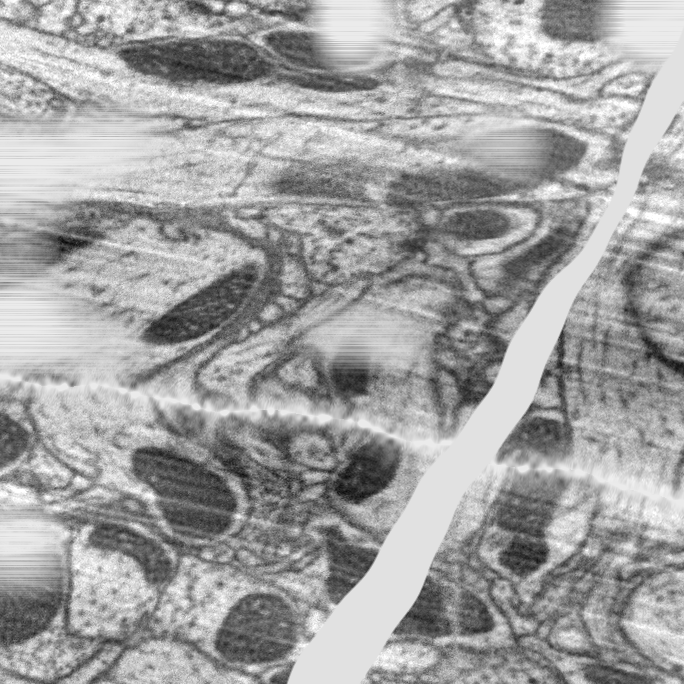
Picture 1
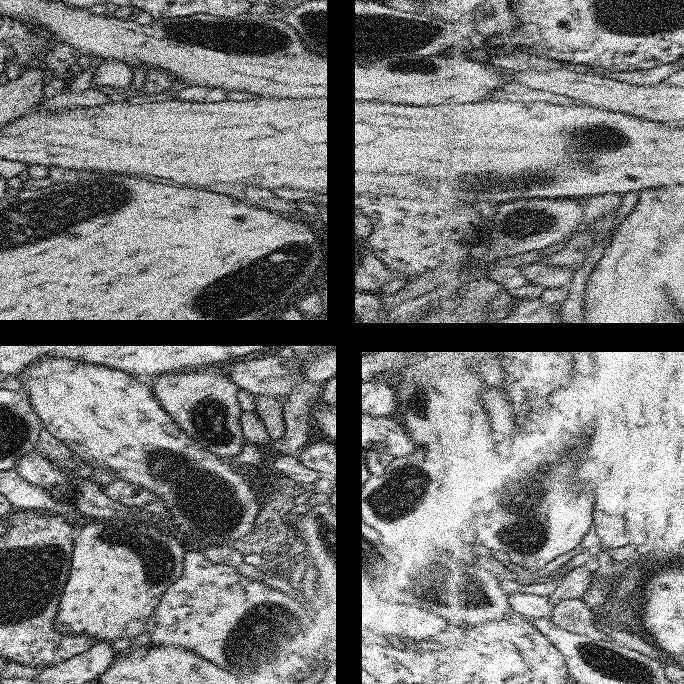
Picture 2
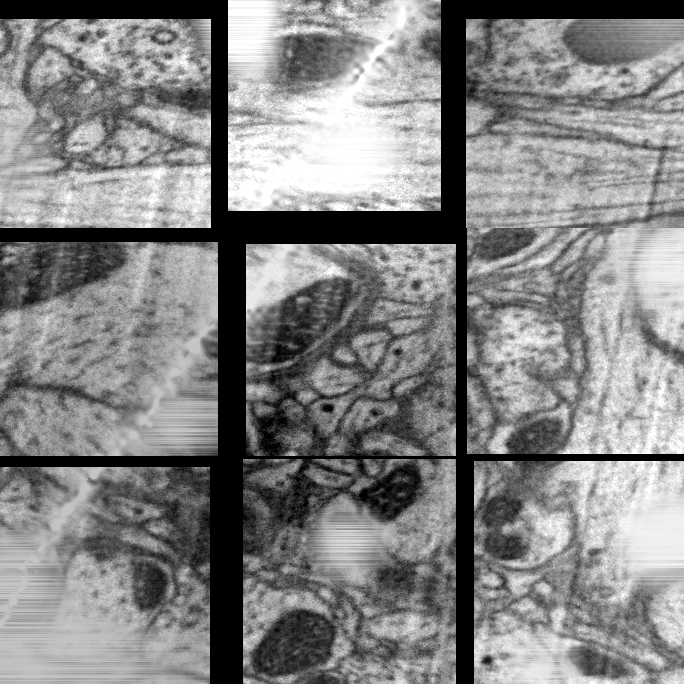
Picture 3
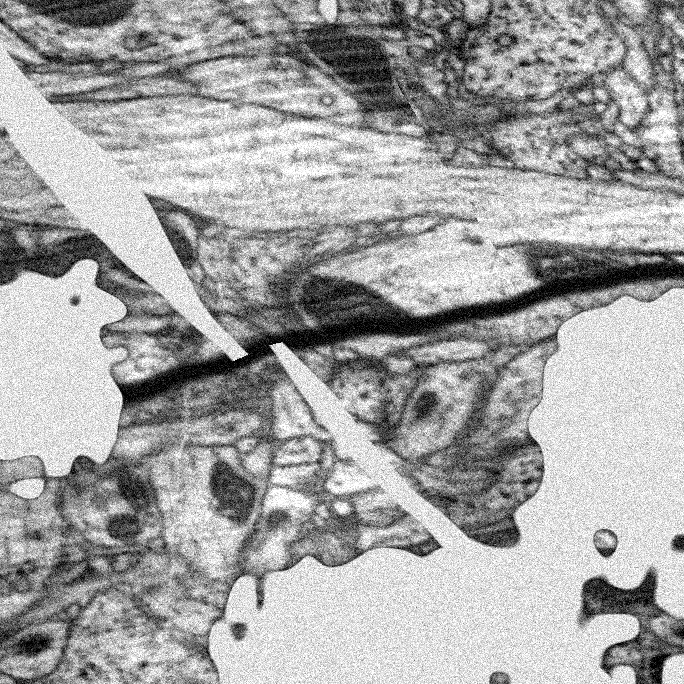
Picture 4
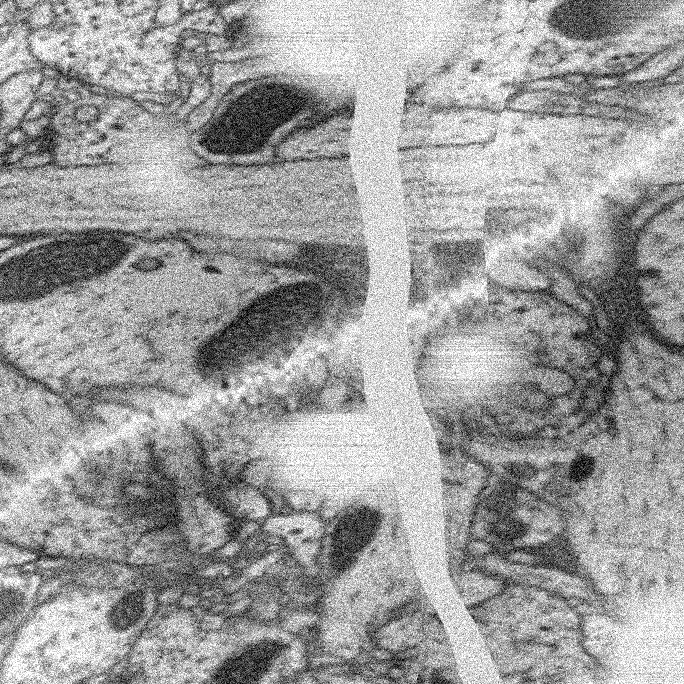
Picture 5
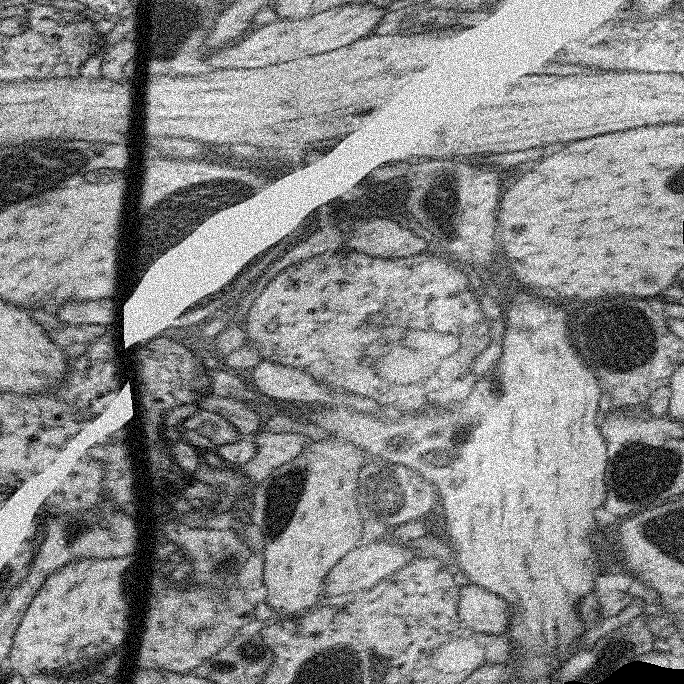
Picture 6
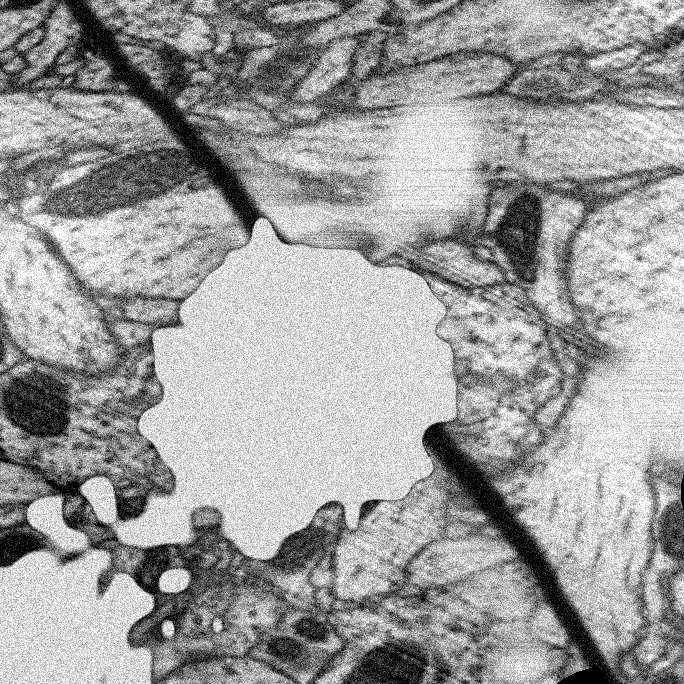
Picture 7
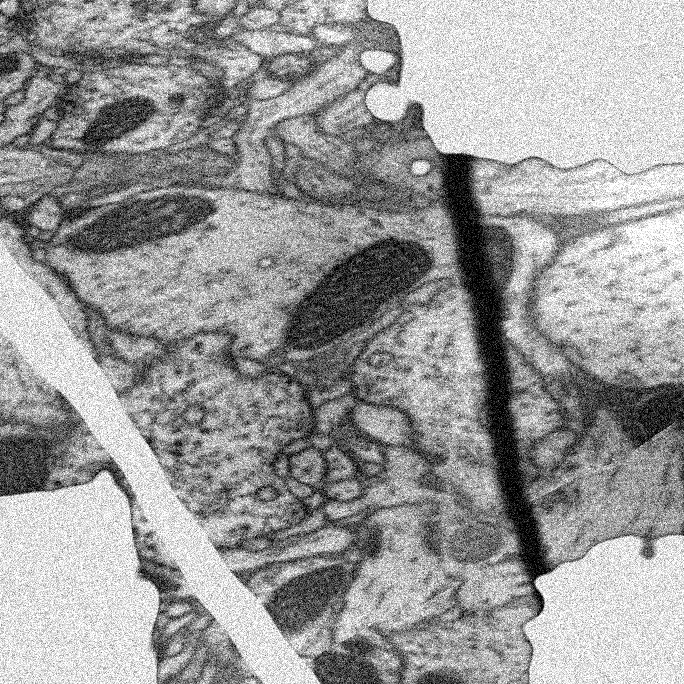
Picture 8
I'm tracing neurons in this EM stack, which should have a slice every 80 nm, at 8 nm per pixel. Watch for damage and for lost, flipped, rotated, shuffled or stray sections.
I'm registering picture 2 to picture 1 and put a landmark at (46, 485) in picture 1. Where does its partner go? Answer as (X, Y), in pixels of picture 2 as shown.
(55, 478)

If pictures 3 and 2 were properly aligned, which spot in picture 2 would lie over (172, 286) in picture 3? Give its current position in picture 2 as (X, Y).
(184, 227)

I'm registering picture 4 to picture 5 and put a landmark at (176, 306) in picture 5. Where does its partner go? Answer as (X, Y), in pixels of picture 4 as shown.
(445, 284)

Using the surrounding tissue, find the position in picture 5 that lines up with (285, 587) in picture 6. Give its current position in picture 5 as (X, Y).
(337, 633)

